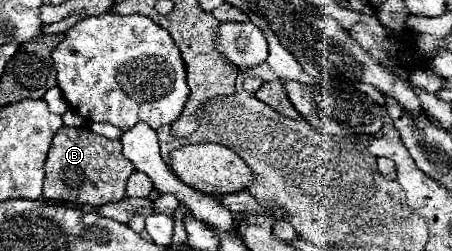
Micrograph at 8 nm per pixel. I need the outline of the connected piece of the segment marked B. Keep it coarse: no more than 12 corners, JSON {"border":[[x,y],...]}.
{"border":[[62,126],[46,200],[98,208],[126,196],[134,166],[118,140]]}

